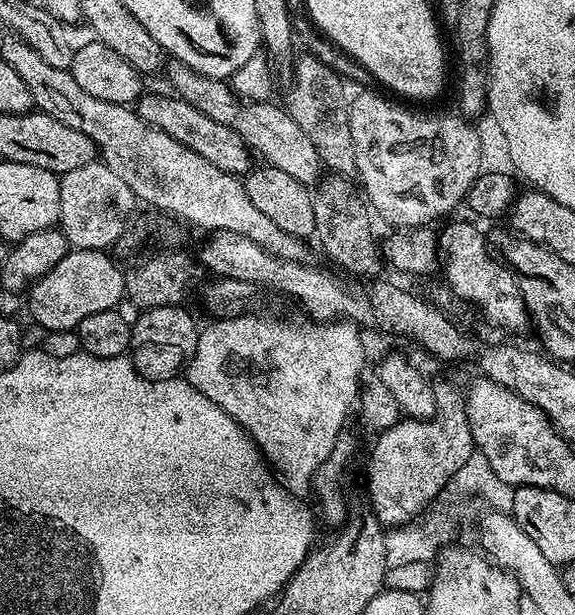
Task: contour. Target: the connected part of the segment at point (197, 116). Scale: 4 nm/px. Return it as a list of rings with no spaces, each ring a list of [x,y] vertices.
[[[141,94],[134,110],[142,117],[142,121],[148,123],[149,127],[156,127],[162,133],[170,133],[170,137],[174,137],[174,141],[182,141],[182,145],[186,145],[188,149],[194,149],[194,153],[198,153],[198,157],[206,157],[206,161],[210,161],[210,165],[218,165],[218,169],[222,169],[226,173],[243,177],[252,170],[253,152],[244,142],[244,138],[238,133],[234,133],[234,129],[230,129],[226,125],[218,125],[218,121],[214,121],[214,117],[206,117],[206,113],[194,109],[194,105],[190,105],[182,98],[173,97],[171,94],[168,94],[169,96],[148,94]]]

